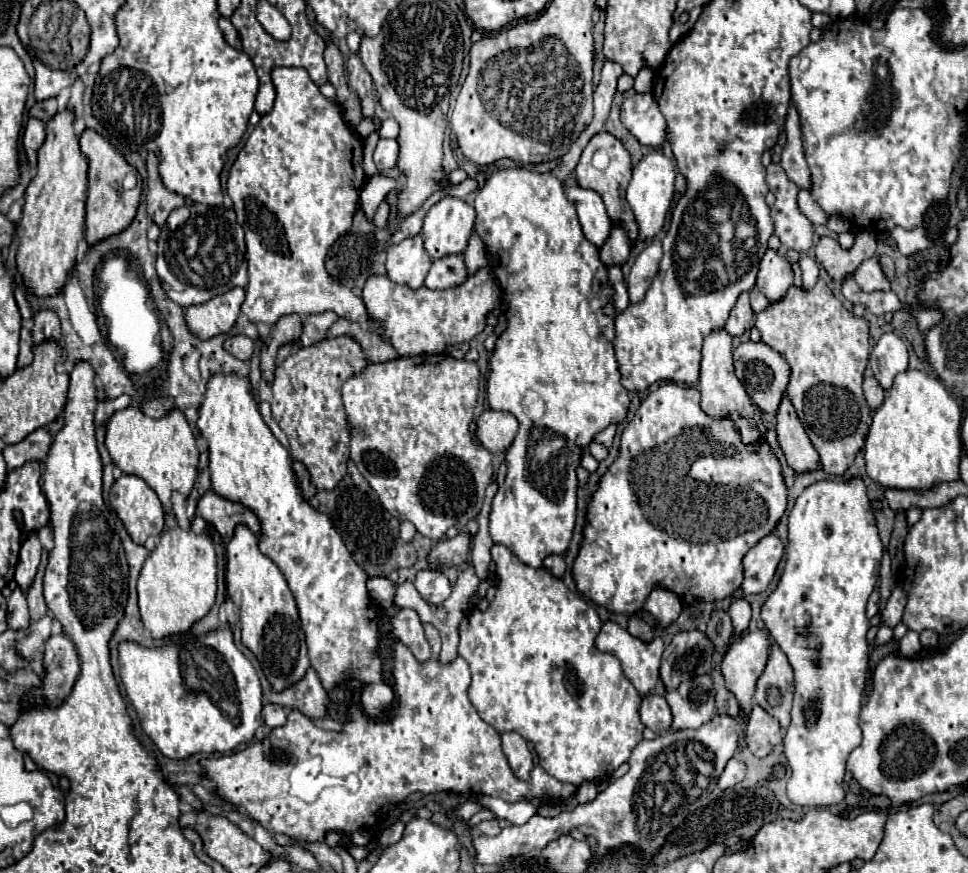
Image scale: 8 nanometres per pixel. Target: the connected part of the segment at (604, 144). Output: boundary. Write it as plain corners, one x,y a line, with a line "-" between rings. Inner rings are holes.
598,133
598,135
594,135
594,137
588,141
588,145
586,145
586,149
582,151
582,157
580,157
578,165
576,165
576,171
574,171
578,185
580,185
582,189
592,189
592,191
596,191
596,193
602,197
602,201
604,201
604,205
606,205
606,211
608,211
608,217
612,219
612,223
622,225
624,231
626,231
626,235
628,235
628,239
630,239
630,245
636,245
636,243
638,243
638,237
640,237
640,233
638,233
638,223
636,223
634,213
632,213
632,209
630,209
630,205
628,205
628,201
626,201
626,197
624,197
626,185
628,185
628,181
630,181
630,173
632,173
630,155
628,155
628,151
624,149
624,145
622,145
616,137
612,137
610,133
-
598,149
604,149
606,155
608,155
608,159
610,159
610,163
608,163
606,169
596,169
596,167
592,165
592,157
594,157
594,153
596,153

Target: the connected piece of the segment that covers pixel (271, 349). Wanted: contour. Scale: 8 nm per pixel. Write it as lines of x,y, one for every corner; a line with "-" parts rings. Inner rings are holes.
286,315
276,321
274,329
266,335
264,347
260,353
260,371
262,379
272,385
274,371
276,371
276,355
282,345
288,345
292,341
298,341
302,335
302,323
298,315

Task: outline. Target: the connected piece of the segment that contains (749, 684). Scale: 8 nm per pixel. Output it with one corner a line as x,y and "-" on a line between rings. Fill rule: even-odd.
766,631
746,633
730,645
720,665
726,689
736,697
744,725
748,723
748,715
752,711
750,701
754,685
762,675
762,669
766,667
768,649
770,649
770,637

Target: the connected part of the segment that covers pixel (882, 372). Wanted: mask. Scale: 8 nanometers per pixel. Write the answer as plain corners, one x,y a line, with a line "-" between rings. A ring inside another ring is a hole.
884,333
870,355
874,377
884,389
890,389
894,377
908,369
908,347
896,333

